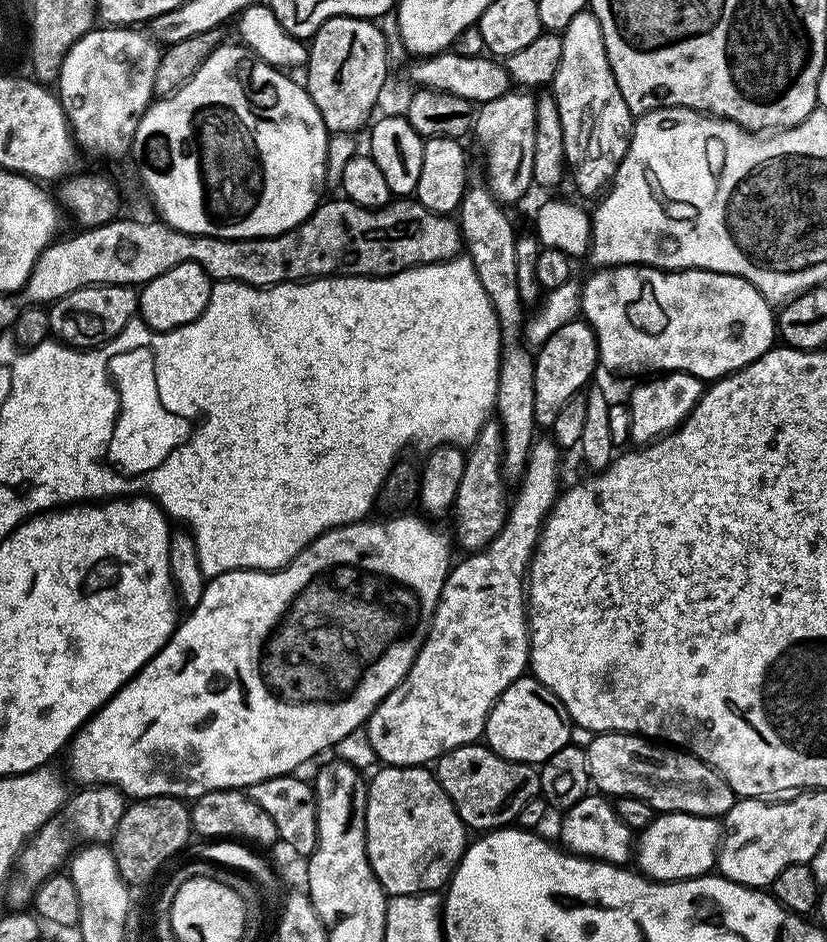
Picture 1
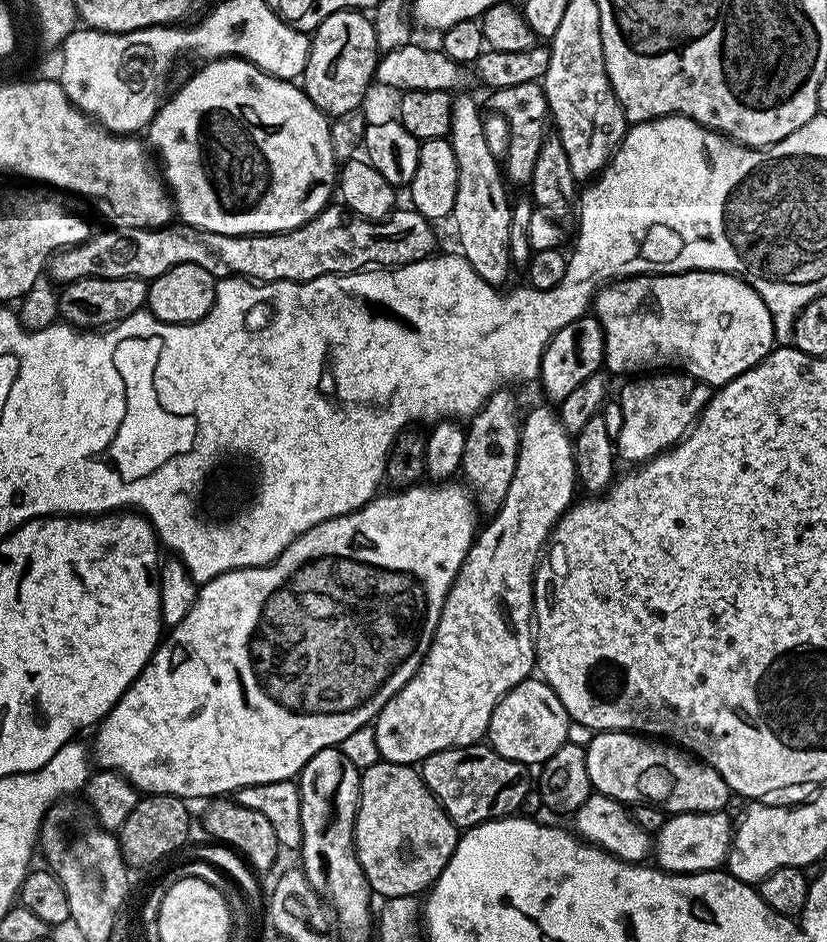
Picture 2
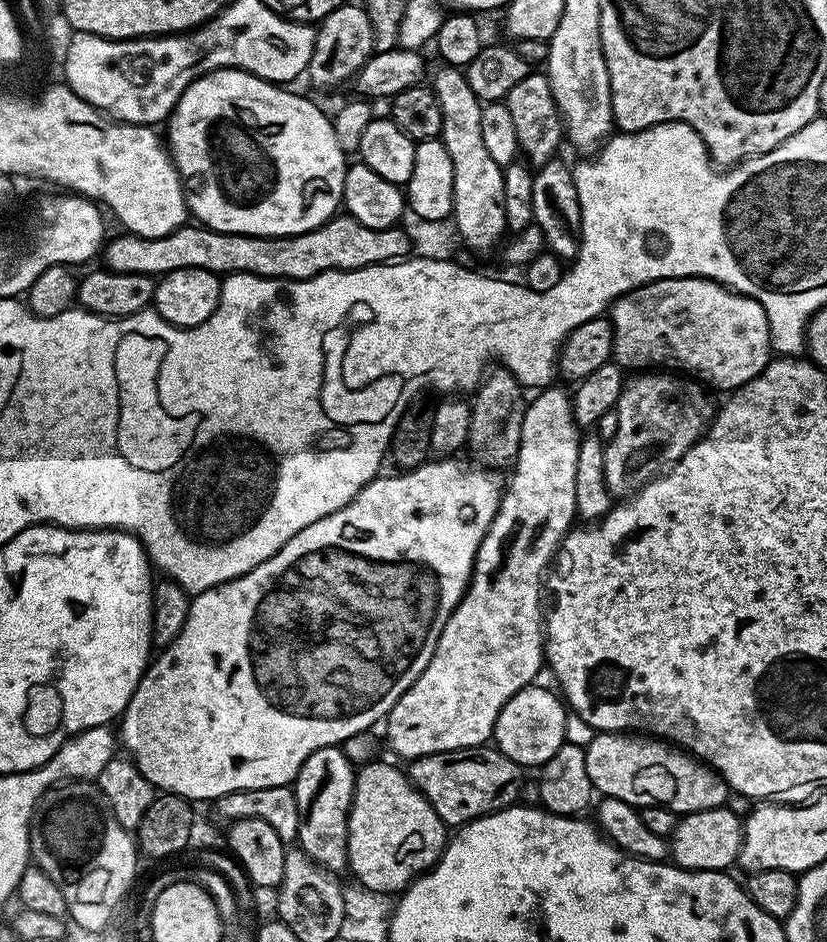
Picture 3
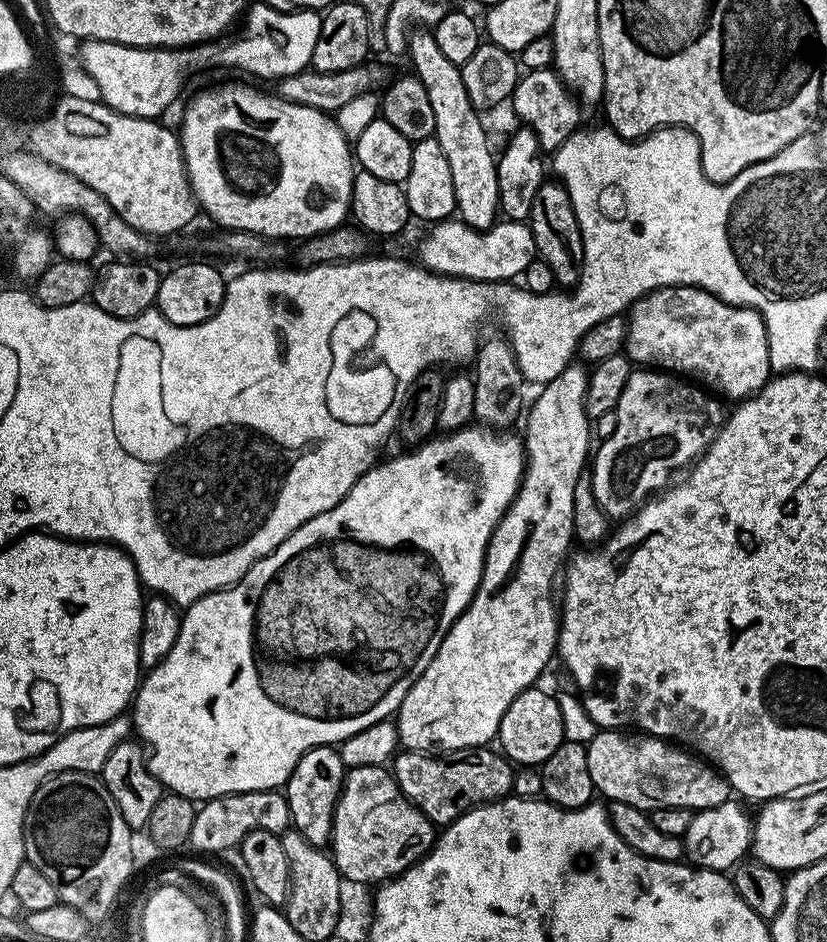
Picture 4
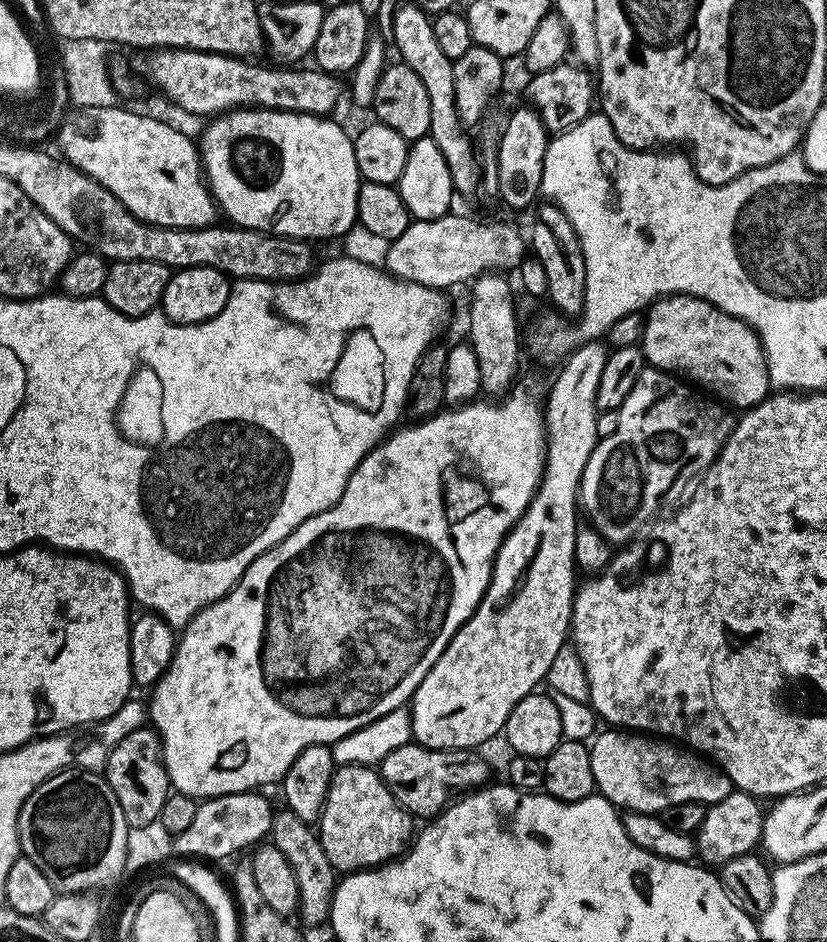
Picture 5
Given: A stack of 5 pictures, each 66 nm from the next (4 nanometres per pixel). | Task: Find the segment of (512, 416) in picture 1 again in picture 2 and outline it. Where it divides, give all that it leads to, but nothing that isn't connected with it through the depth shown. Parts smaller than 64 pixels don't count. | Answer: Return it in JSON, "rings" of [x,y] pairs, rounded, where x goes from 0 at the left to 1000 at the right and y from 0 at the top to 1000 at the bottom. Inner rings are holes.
{"rings":[[[556,100],[547,107],[547,138],[544,148],[549,159],[549,172],[554,172],[554,206],[549,210],[549,223],[544,238],[551,241],[551,255],[556,258],[555,271],[573,282],[573,291],[589,301],[609,304],[614,288],[622,281],[617,274],[617,231],[619,217],[609,201],[612,187],[607,174],[595,162],[595,153],[585,141],[585,127],[580,115],[568,103]]]}

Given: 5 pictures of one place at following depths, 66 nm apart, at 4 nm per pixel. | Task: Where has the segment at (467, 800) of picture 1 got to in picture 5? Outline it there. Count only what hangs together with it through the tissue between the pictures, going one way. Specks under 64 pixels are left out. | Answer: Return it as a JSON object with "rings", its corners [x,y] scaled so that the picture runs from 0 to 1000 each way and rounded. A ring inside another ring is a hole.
{"rings":[[[496,788],[472,796],[462,805],[457,818],[462,830],[476,843],[476,847],[501,868],[526,868],[548,849],[591,831],[590,811],[574,797],[565,794],[513,794]]]}

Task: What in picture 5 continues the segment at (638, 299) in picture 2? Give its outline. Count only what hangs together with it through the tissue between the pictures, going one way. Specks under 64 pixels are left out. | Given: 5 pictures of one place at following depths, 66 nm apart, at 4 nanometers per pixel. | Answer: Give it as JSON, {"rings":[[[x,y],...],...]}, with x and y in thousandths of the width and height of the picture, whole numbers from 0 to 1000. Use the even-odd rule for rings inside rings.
{"rings":[[[800,314],[797,318],[790,318],[781,328],[779,352],[774,356],[771,368],[787,390],[799,391],[845,410],[852,417],[869,423],[886,434],[911,433],[931,419],[924,368],[919,366],[914,351],[902,341],[868,329],[868,325],[843,314]]]}

